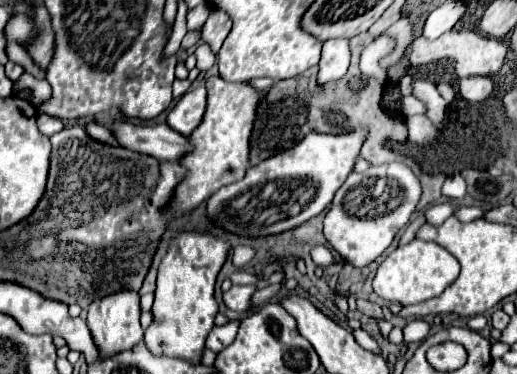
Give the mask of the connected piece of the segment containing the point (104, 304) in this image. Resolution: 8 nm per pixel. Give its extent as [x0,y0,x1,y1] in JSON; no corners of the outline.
[87,292,143,358]

